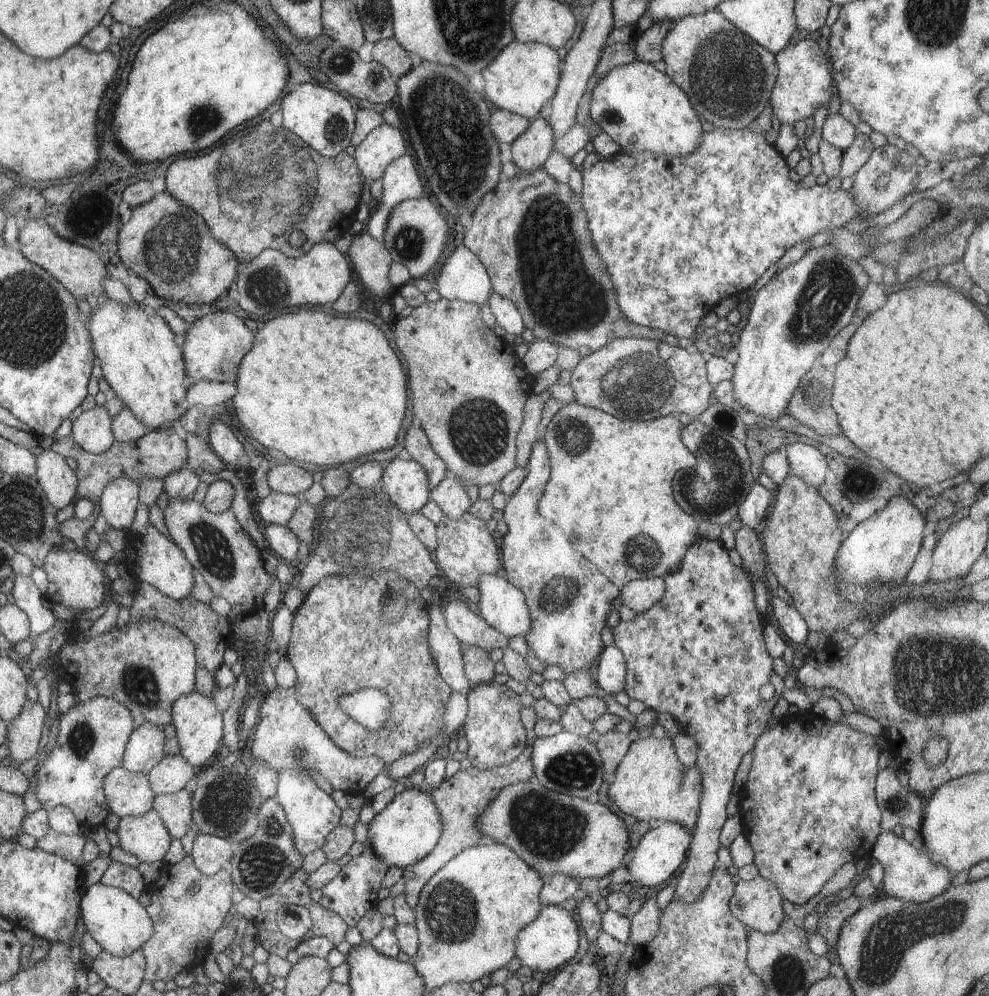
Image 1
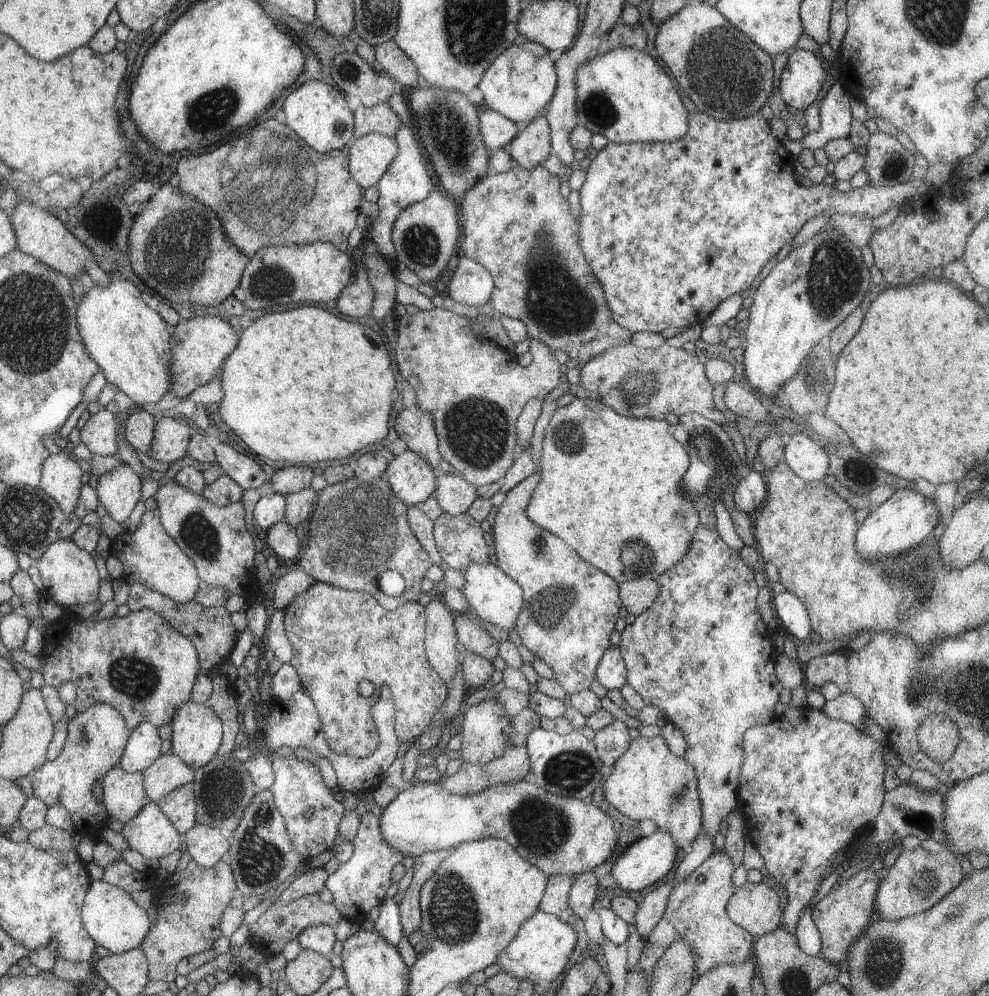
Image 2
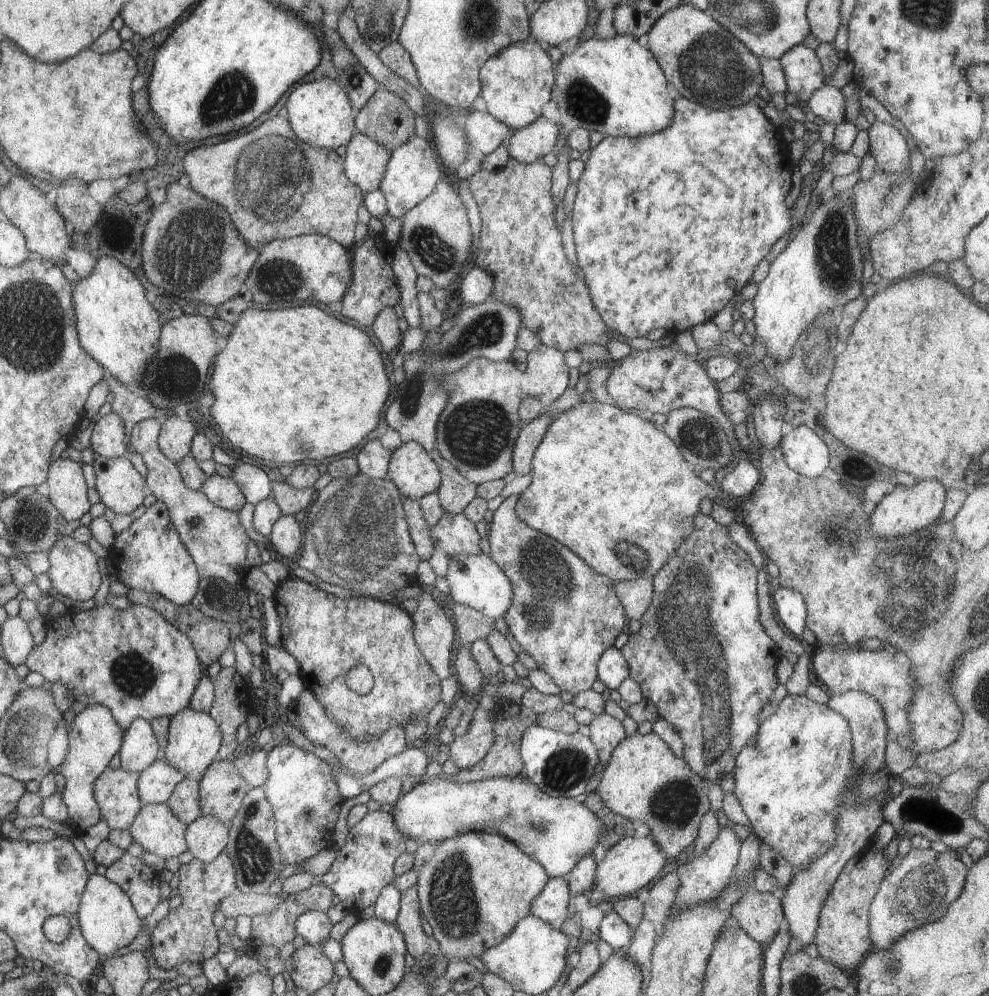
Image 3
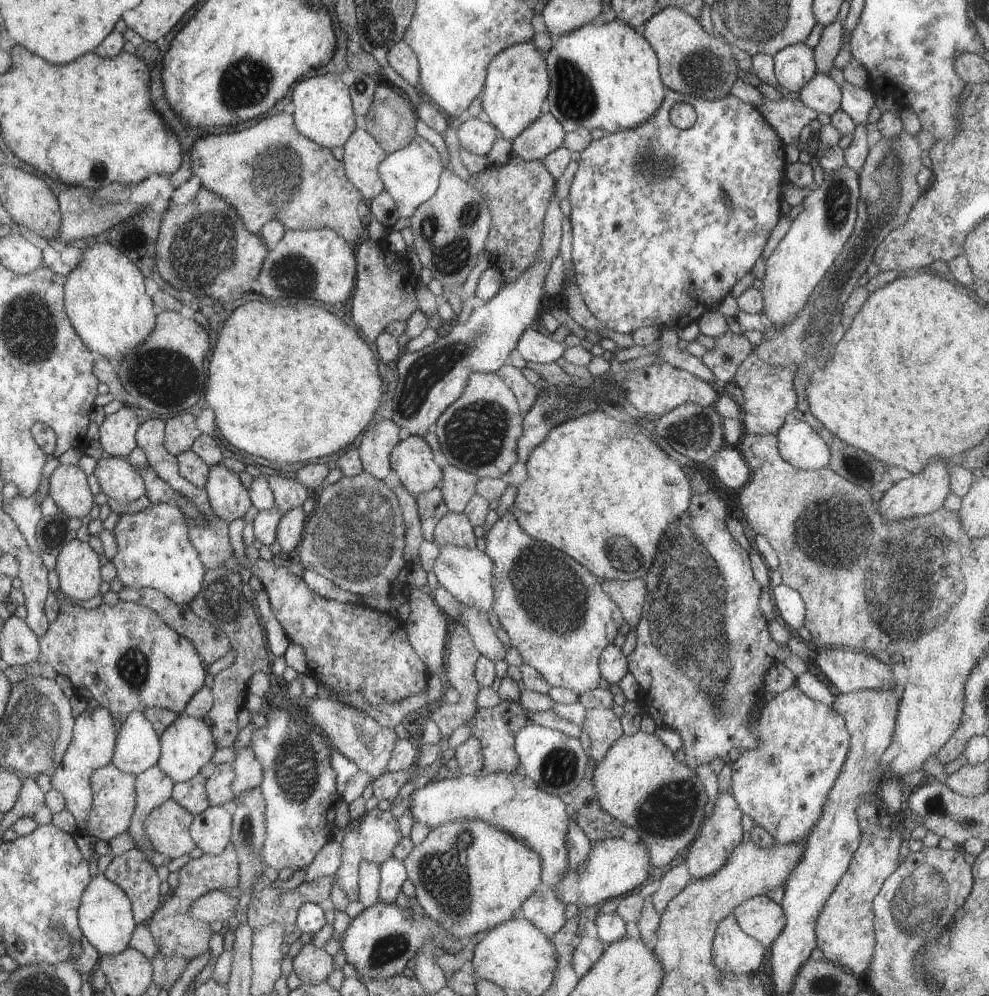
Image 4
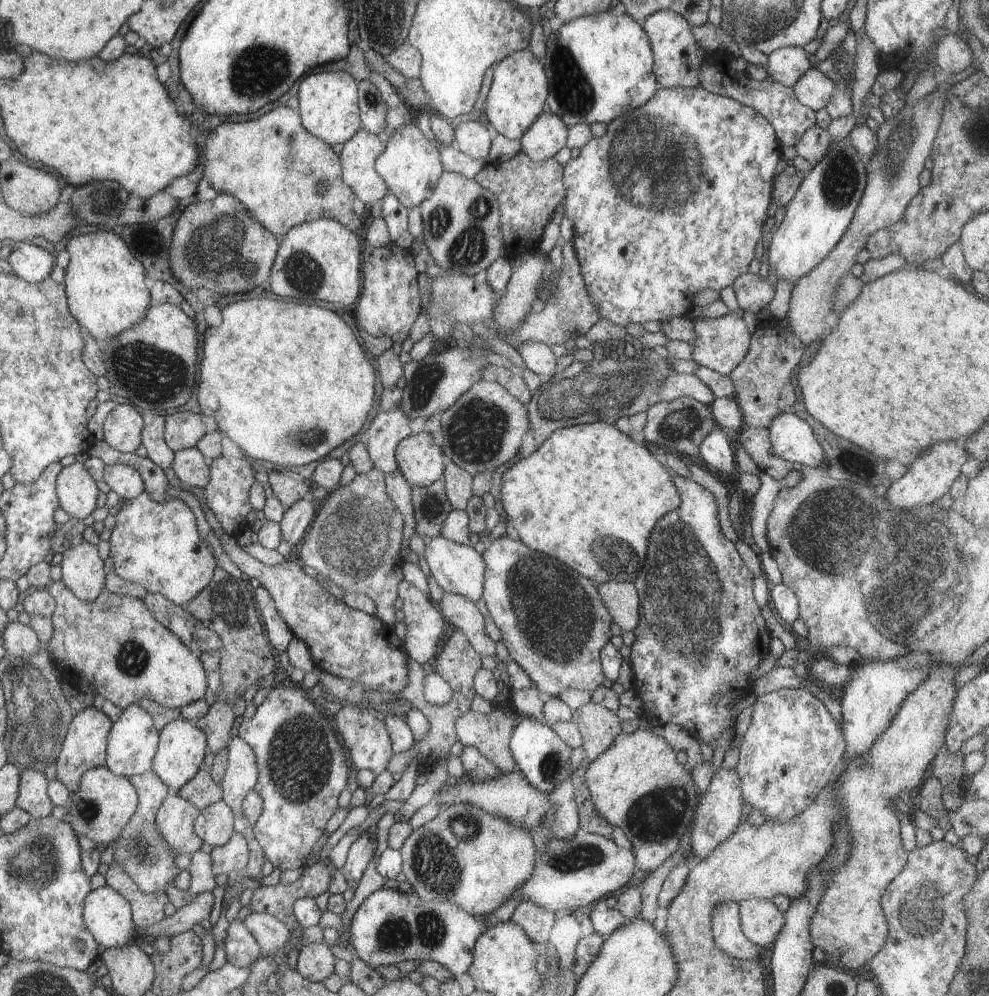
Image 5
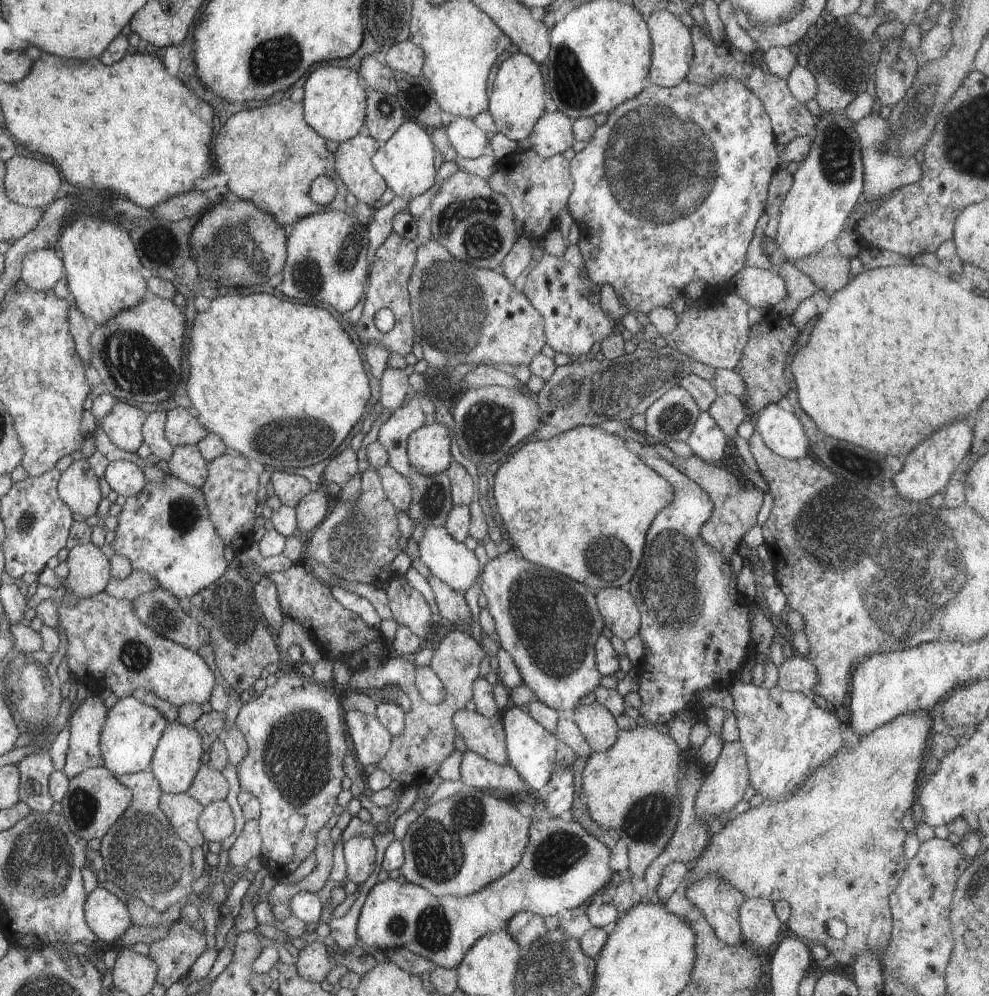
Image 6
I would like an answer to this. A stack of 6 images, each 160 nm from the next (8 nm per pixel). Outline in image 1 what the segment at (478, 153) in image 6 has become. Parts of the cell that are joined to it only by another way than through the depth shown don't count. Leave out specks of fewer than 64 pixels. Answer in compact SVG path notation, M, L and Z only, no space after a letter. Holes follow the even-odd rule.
M493 108L490 117L490 128L498 143L511 145L531 123L526 117L506 109Z

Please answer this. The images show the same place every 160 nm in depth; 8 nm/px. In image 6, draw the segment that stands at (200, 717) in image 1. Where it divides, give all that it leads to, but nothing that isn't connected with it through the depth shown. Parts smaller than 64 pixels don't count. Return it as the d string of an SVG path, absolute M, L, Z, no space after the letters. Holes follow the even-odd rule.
M174 722L163 732L151 760L150 771L159 780L163 793L172 793L175 797L186 794L200 770L202 758L202 737L194 726Z

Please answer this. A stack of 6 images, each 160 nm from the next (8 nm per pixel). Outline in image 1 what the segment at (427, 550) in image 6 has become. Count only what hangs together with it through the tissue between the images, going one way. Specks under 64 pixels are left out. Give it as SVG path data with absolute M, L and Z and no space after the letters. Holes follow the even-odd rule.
M503 574L482 575L480 580L480 600L477 603L480 616L508 638L526 638L532 619L524 593L510 584Z

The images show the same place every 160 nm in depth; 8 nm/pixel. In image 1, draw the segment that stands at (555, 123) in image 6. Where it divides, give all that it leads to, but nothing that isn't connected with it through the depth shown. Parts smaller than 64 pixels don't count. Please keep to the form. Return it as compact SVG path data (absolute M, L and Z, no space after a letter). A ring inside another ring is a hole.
M544 119L532 121L526 132L510 145L513 163L522 171L542 167L553 152L555 142L552 137L553 128Z

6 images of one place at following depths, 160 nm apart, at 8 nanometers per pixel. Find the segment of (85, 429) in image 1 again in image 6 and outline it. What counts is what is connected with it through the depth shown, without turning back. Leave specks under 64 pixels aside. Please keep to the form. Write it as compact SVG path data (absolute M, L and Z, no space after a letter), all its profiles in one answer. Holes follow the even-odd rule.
M118 400L100 424L114 446L126 452L136 452L142 444L144 420L147 418L142 410Z

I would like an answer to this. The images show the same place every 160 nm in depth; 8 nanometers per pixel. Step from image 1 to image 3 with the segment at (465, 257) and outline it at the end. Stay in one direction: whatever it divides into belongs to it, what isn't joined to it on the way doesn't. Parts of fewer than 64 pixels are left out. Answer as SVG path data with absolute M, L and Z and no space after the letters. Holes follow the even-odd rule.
M480 267L468 268L458 279L458 291L467 306L479 305L490 299L494 286L494 279Z

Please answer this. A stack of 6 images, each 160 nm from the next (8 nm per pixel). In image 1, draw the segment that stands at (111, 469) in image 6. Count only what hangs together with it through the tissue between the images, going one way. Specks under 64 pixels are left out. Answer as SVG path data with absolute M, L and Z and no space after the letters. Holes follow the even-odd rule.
M120 478L108 484L100 499L100 514L112 528L128 531L138 508L138 483Z

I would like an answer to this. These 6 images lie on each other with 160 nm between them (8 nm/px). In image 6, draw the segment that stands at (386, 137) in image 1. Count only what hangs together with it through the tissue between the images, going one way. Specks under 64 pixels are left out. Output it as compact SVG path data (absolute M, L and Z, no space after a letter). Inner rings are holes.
M364 131L346 142L335 145L335 171L357 200L375 206L386 192L386 181L372 164L374 153L381 143Z

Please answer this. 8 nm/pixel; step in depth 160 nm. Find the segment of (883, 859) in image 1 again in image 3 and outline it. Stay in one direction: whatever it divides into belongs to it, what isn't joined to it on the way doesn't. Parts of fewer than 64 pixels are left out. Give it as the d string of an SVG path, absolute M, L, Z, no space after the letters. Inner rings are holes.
M912 848L906 856L902 858L901 864L894 868L890 874L884 877L880 883L880 888L876 892L869 908L869 929L870 938L876 949L888 948L892 941L901 937L906 931L921 927L926 923L938 920L948 908L948 905L956 900L962 892L968 869L960 861L959 852L954 849L946 849L943 853L938 853L934 849Z

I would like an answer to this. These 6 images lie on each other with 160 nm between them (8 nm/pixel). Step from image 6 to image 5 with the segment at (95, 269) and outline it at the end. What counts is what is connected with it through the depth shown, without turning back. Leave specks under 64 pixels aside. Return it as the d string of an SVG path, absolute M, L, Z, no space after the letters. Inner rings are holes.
M90 232L71 235L66 239L70 255L65 268L63 285L71 315L82 326L84 333L92 335L101 345L140 323L150 309L150 297L144 282L144 266L130 254L122 236L112 232Z

